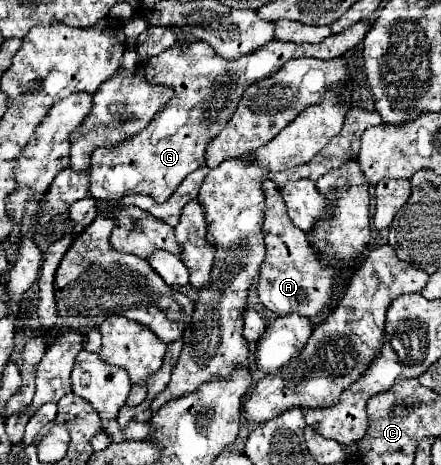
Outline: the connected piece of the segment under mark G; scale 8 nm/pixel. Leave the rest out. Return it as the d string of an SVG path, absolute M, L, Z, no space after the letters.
M357 22L345 32L333 34L319 44L295 44L273 40L251 54L245 54L239 60L223 60L207 46L207 42L193 42L187 50L179 50L179 46L171 46L149 58L143 64L147 82L155 82L161 86L173 88L173 98L167 102L159 114L147 124L147 128L135 138L127 138L119 146L99 148L91 154L91 188L89 194L97 200L119 200L125 194L141 192L149 194L155 200L167 200L177 186L183 182L187 174L205 166L205 146L207 142L221 132L223 124L233 114L243 90L263 78L275 74L287 60L299 56L311 56L319 60L339 58L343 52L355 48L363 36L367 34L369 24Z

